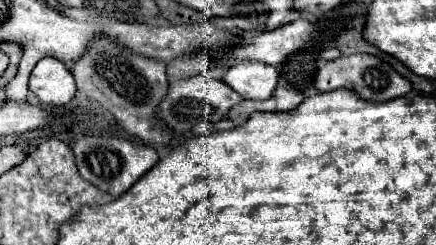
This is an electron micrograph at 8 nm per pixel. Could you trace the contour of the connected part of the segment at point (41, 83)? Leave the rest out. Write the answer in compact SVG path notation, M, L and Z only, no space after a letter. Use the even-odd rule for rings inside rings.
M43 58L37 62L29 90L39 98L45 106L65 106L75 96L75 78L65 68L63 62L53 58Z

